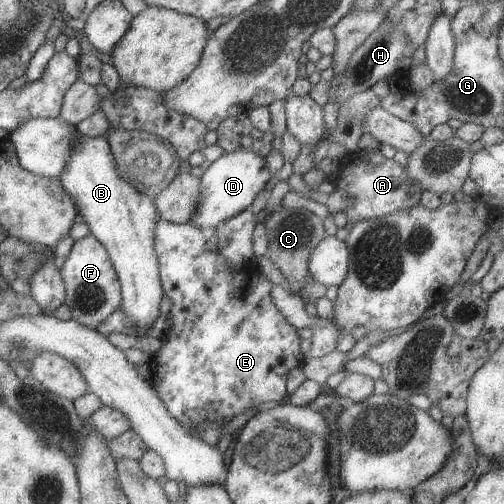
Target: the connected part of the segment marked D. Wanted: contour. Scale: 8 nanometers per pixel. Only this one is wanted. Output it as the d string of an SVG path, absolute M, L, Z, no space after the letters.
M239 148L239 150L221 154L217 160L209 164L200 178L199 204L195 208L195 214L189 218L188 224L205 231L236 216L250 207L270 178L265 157L251 150Z

